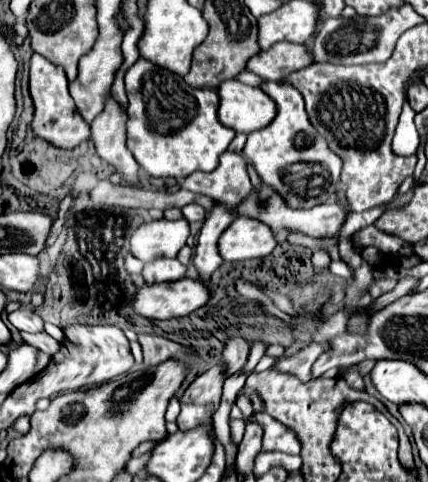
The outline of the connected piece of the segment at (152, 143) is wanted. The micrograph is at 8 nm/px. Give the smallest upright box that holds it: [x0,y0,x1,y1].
[126,59,234,179]

